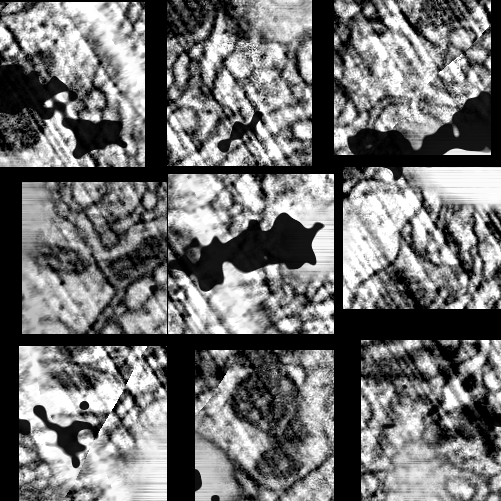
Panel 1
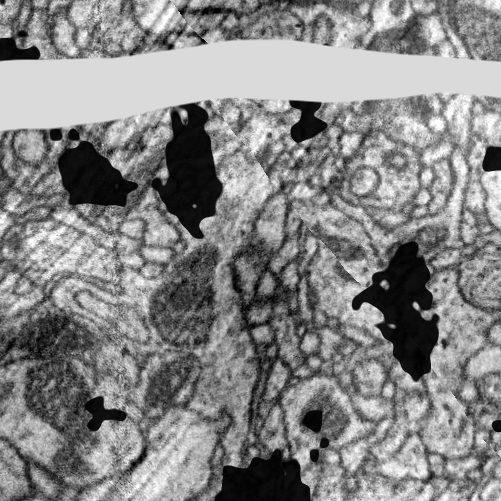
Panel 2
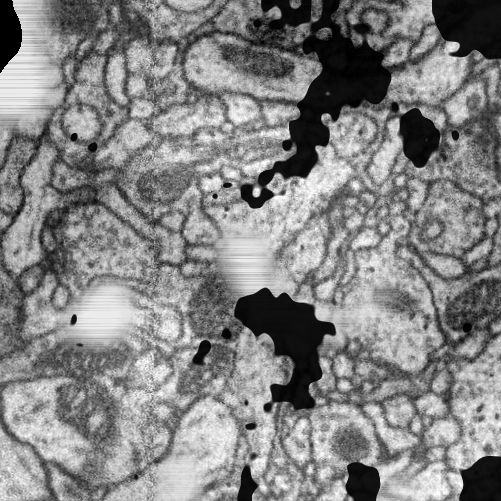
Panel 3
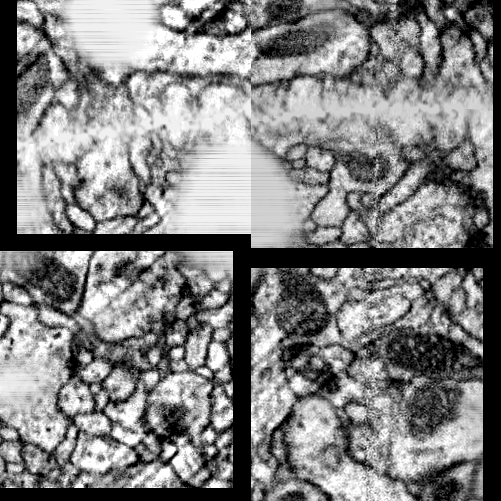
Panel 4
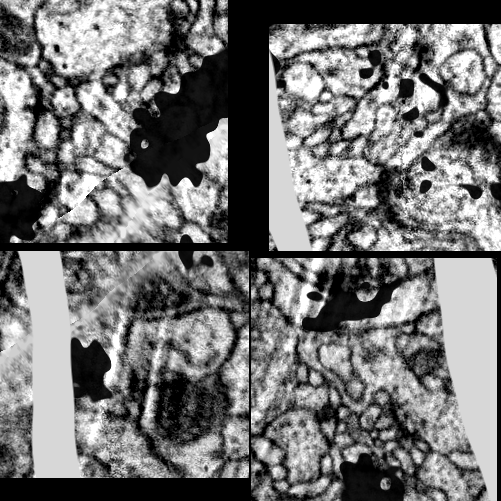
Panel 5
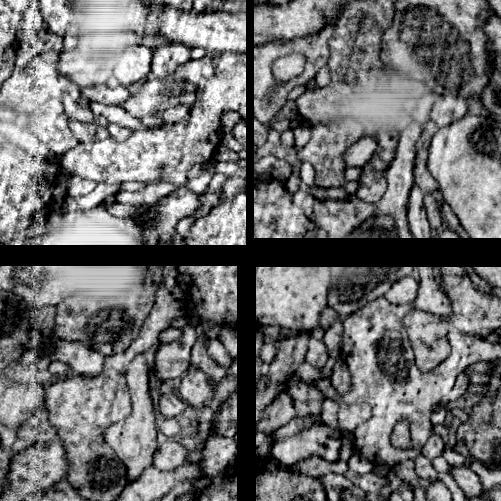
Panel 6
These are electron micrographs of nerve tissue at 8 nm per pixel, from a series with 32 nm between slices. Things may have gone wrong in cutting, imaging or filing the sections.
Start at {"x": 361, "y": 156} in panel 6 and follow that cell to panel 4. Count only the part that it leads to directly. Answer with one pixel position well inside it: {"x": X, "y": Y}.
{"x": 66, "y": 174}

